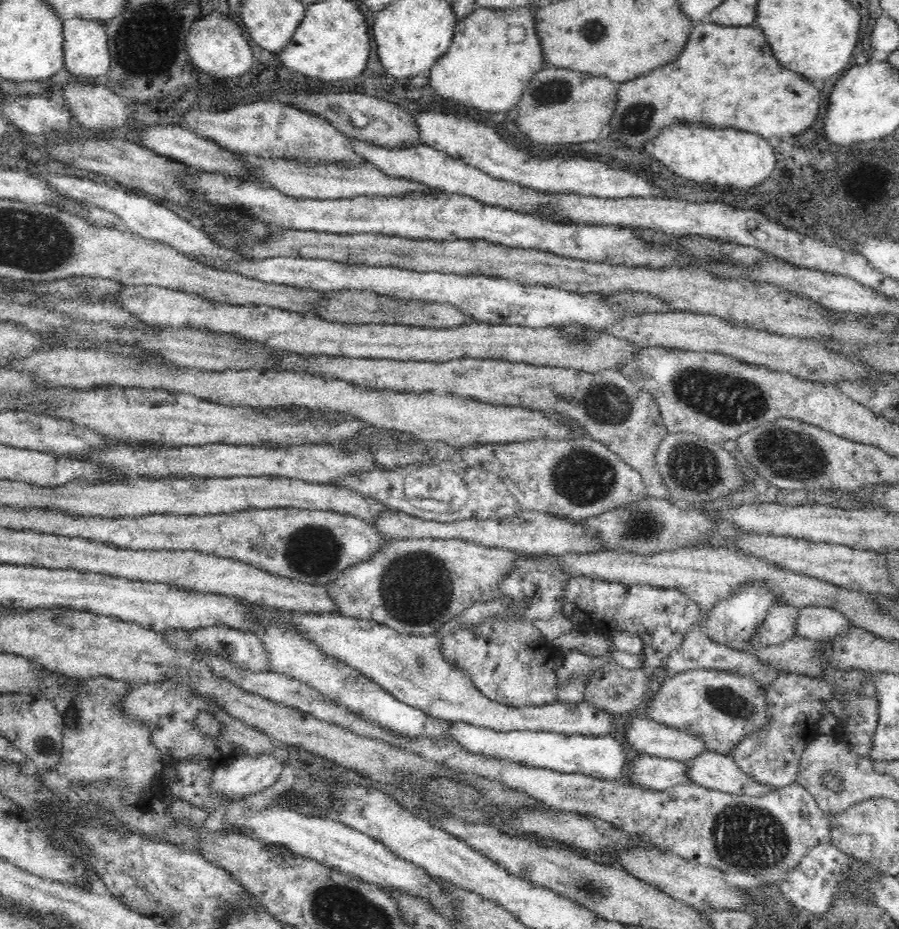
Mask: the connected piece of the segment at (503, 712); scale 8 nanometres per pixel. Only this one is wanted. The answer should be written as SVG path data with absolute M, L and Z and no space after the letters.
M278 610L277 614L283 620L291 620L303 634L330 656L343 660L348 666L354 667L374 682L377 682L386 692L394 695L400 702L404 702L422 710L424 713L444 721L468 722L474 726L486 726L494 730L548 730L558 734L588 734L608 735L613 732L615 717L607 714L601 708L596 708L588 703L567 705L557 700L552 704L542 706L513 707L501 702L496 702L481 693L475 685L471 674L463 668L455 666L443 657L441 638L434 635L414 634L412 632L398 632L389 626L378 624L374 621L347 617L336 613L306 614L289 613Z

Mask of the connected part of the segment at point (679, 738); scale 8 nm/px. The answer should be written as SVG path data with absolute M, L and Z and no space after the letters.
M650 717L634 718L626 730L626 742L642 755L658 758L690 760L706 751L702 739L688 731L656 722Z

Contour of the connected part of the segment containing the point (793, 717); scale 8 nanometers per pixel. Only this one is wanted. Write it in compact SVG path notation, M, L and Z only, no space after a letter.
M782 672L777 681L764 692L773 721L763 729L745 736L730 754L740 770L752 781L770 787L771 790L796 782L800 756L815 734L817 721L826 711L830 711L830 704L834 702L836 694L834 688L831 683L826 684L815 677Z

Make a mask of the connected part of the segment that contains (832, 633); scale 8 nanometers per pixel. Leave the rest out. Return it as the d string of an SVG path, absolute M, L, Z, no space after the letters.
M826 606L803 607L797 620L799 623L795 638L806 636L810 640L831 641L847 635L856 627L846 615Z

